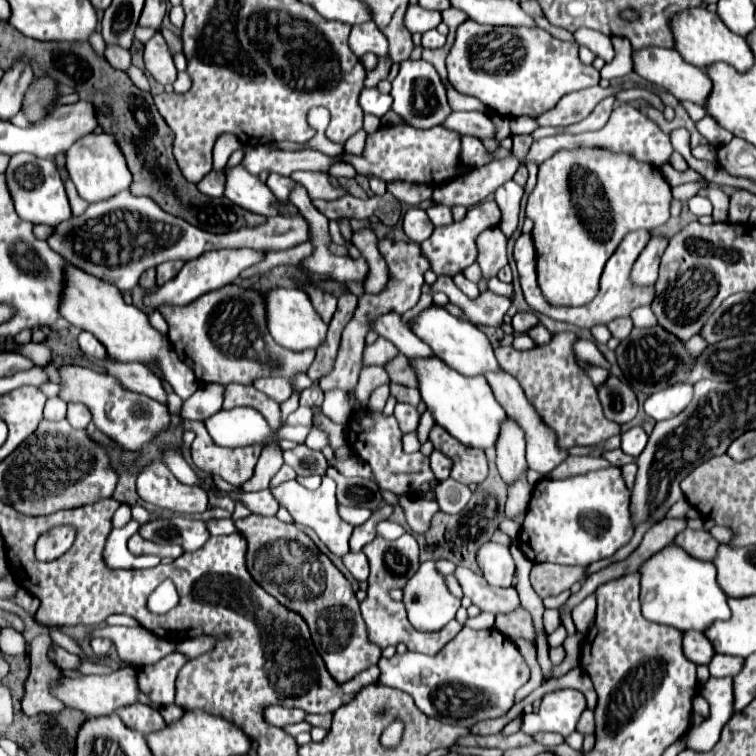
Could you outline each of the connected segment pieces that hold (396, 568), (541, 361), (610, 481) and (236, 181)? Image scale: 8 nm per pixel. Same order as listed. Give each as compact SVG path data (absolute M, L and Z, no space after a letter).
M406 532L404 536L400 536L394 542L374 538L370 544L366 544L362 548L362 552L368 556L368 562L370 562L370 578L368 578L370 586L368 586L368 598L360 604L360 608L362 608L362 616L368 624L368 632L372 636L372 642L380 644L380 648L386 648L390 644L396 646L396 644L404 642L408 646L408 650L436 654L440 648L444 648L460 632L462 626L456 620L452 620L450 624L446 624L438 632L420 632L408 622L408 614L406 614L404 604L390 598L390 590L404 586L418 570L418 542L412 534Z
M560 332L546 346L536 346L532 350L516 350L514 346L496 346L494 354L500 360L500 366L512 374L520 386L524 388L528 400L532 400L534 408L538 408L544 422L556 430L560 448L572 446L594 446L610 436L620 436L620 424L608 420L604 416L602 404L598 400L598 390L588 378L586 370L572 356L572 340L576 334Z
M608 466L566 480L542 478L532 492L520 532L520 548L532 562L588 566L614 556L632 536L630 492L622 480L620 468Z
M240 164L232 170L224 170L224 174L228 174L228 184L226 184L226 192L224 192L224 196L228 200L232 200L234 204L240 204L248 212L262 214L266 218L280 214L278 198L270 192L270 188L266 184L262 184L258 180L258 176L244 172L244 168L240 168Z

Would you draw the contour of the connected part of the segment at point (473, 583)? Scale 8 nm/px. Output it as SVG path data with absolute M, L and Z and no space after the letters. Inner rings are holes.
M458 566L456 578L464 590L464 596L468 596L472 600L472 604L476 604L484 612L492 612L492 614L510 612L520 604L516 588L490 586L482 574L476 574L468 568Z

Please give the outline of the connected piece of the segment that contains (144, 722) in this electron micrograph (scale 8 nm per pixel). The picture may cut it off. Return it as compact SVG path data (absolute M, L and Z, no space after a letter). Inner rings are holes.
M134 704L132 708L120 708L120 712L116 712L116 714L128 728L138 730L142 734L160 732L166 728L166 722L160 716L160 712L146 704Z

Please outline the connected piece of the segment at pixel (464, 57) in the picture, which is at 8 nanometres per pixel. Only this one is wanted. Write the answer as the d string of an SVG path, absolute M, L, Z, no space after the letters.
M466 20L458 26L454 44L446 56L448 78L460 94L476 96L488 108L506 118L540 116L574 90L598 84L600 72L578 58L576 42L562 42L542 28L484 26Z

